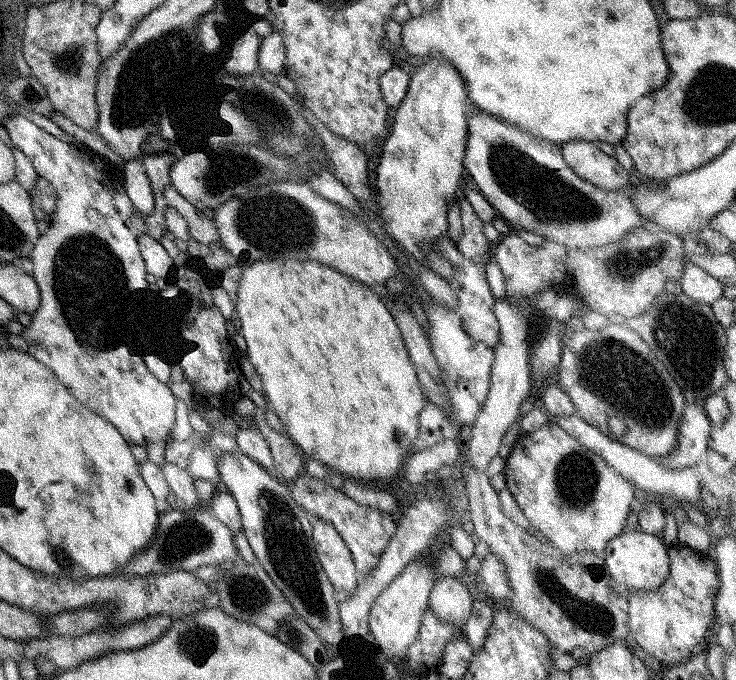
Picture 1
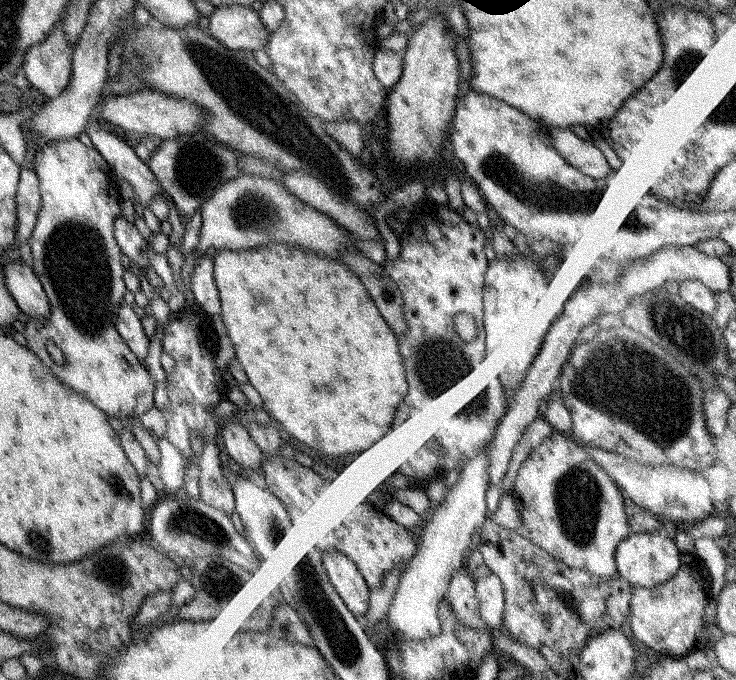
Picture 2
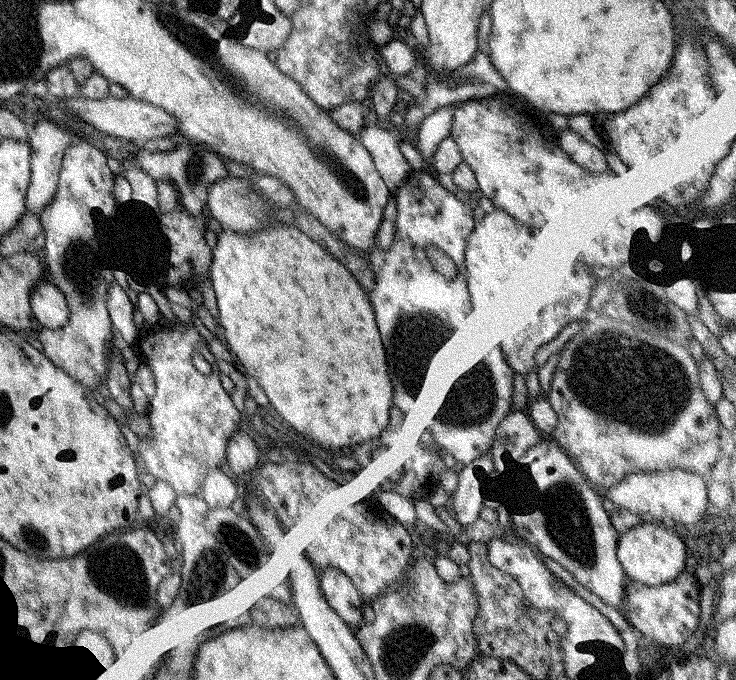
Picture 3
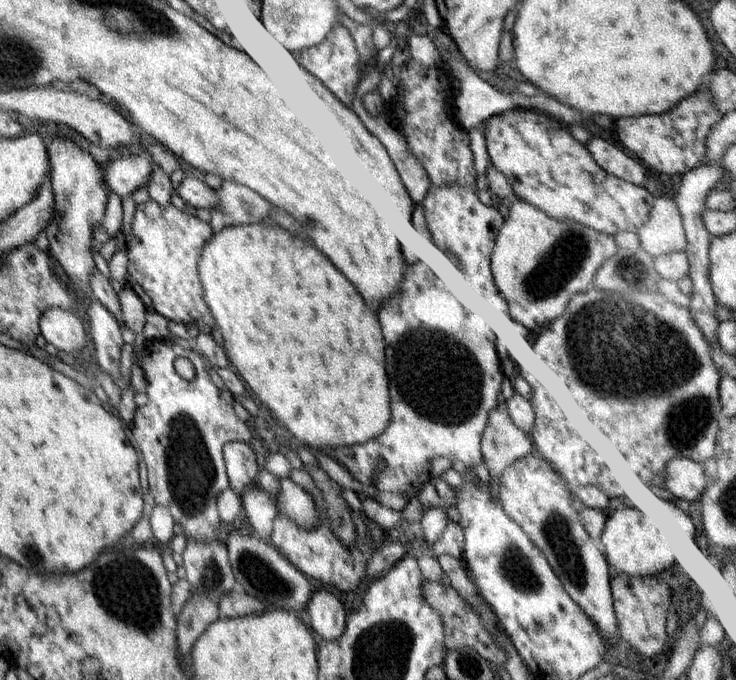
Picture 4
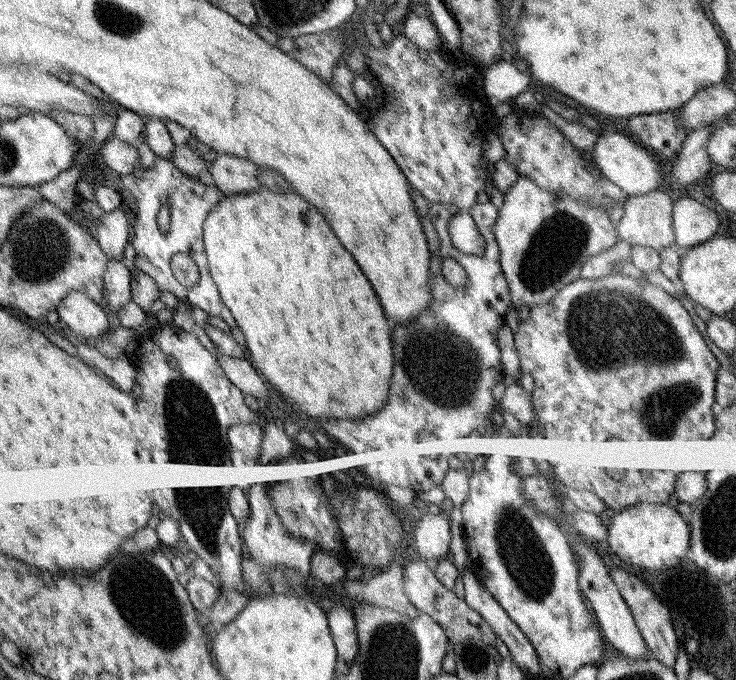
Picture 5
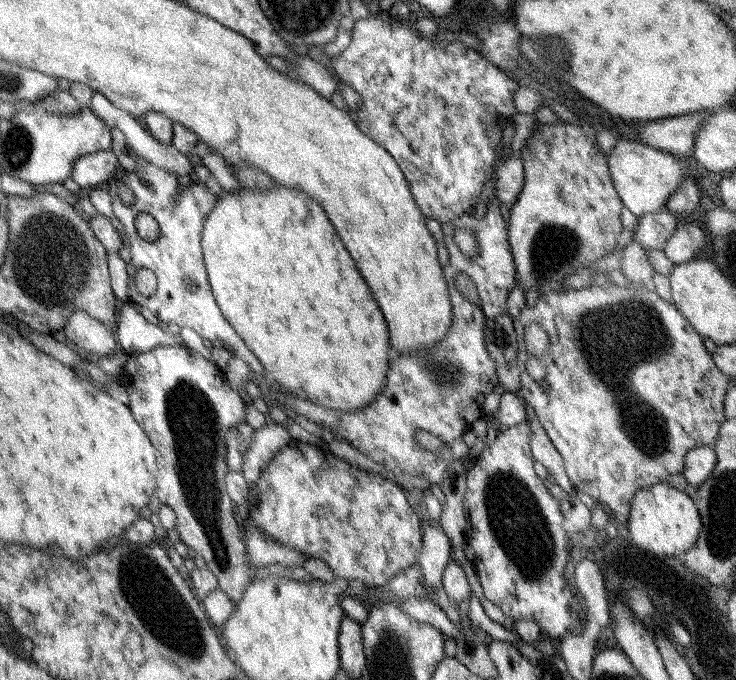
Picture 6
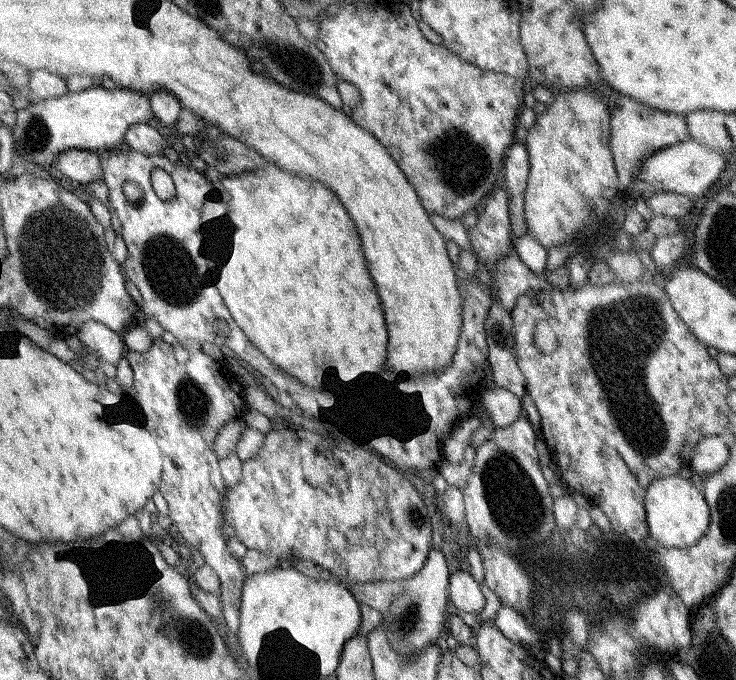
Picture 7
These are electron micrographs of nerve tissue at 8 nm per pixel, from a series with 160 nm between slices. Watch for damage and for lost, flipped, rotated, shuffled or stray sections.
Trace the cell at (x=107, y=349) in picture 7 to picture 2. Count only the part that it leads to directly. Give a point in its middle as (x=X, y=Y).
(x=19, y=279)

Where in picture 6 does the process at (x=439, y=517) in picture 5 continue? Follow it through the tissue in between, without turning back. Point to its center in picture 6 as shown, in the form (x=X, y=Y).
(x=437, y=553)

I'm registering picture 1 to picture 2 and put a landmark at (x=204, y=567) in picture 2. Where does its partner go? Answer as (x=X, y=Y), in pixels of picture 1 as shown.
(x=213, y=575)

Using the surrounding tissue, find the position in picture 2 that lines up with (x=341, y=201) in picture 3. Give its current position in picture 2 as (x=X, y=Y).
(x=345, y=207)

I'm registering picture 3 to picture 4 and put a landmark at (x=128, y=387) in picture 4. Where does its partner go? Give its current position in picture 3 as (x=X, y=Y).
(x=126, y=375)

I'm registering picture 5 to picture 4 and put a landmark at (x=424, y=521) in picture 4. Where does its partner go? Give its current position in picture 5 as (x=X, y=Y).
(x=431, y=521)

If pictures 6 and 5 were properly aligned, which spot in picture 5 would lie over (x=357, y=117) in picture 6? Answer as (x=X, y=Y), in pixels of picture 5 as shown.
(x=357, y=104)

